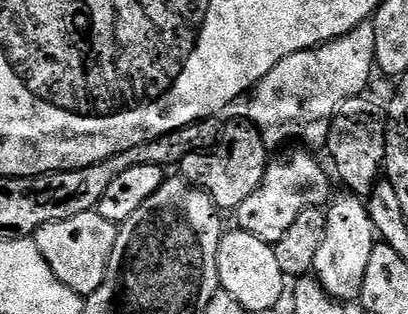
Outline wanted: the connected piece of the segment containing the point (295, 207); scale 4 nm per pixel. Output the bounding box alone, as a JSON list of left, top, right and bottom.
[235,148,330,245]

